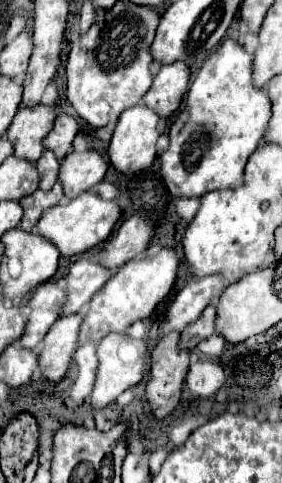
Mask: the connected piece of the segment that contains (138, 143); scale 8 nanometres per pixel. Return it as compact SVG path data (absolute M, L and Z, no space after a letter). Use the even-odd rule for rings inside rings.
M144 104L132 106L128 110L124 110L124 114L120 114L120 120L114 128L110 146L108 146L108 158L112 162L112 166L122 172L122 174L136 174L142 172L146 168L152 166L154 158L156 158L156 140L158 140L158 116L154 110L146 108Z

